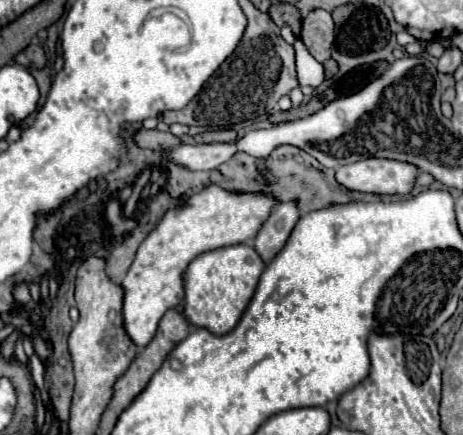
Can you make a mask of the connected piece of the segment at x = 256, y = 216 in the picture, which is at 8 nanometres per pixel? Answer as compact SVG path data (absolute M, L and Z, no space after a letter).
M209 185L193 195L185 205L169 209L159 225L141 243L127 277L121 281L125 289L125 329L131 339L139 347L145 347L153 339L165 311L177 307L185 297L183 273L197 255L209 249L255 239L275 205L277 199L267 193L235 193L217 185Z

